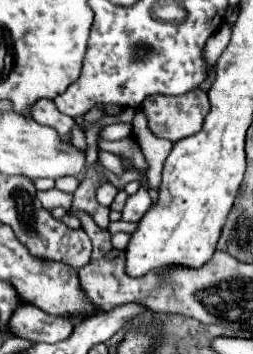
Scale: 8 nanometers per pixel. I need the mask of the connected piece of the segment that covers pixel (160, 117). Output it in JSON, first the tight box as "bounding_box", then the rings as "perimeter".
{"bounding_box":[141,88,211,142],"perimeter":[[[199,88],[187,96],[149,96],[141,106],[149,118],[149,130],[171,142],[197,134],[211,110],[207,94]]]}

